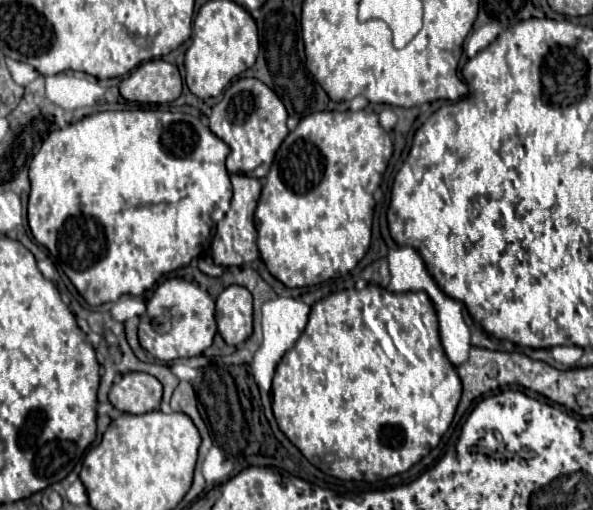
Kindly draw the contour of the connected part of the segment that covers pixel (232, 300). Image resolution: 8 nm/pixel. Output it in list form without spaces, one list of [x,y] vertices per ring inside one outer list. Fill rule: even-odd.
[[[241,285],[227,287],[217,297],[217,327],[227,345],[241,345],[253,333],[253,297]]]

